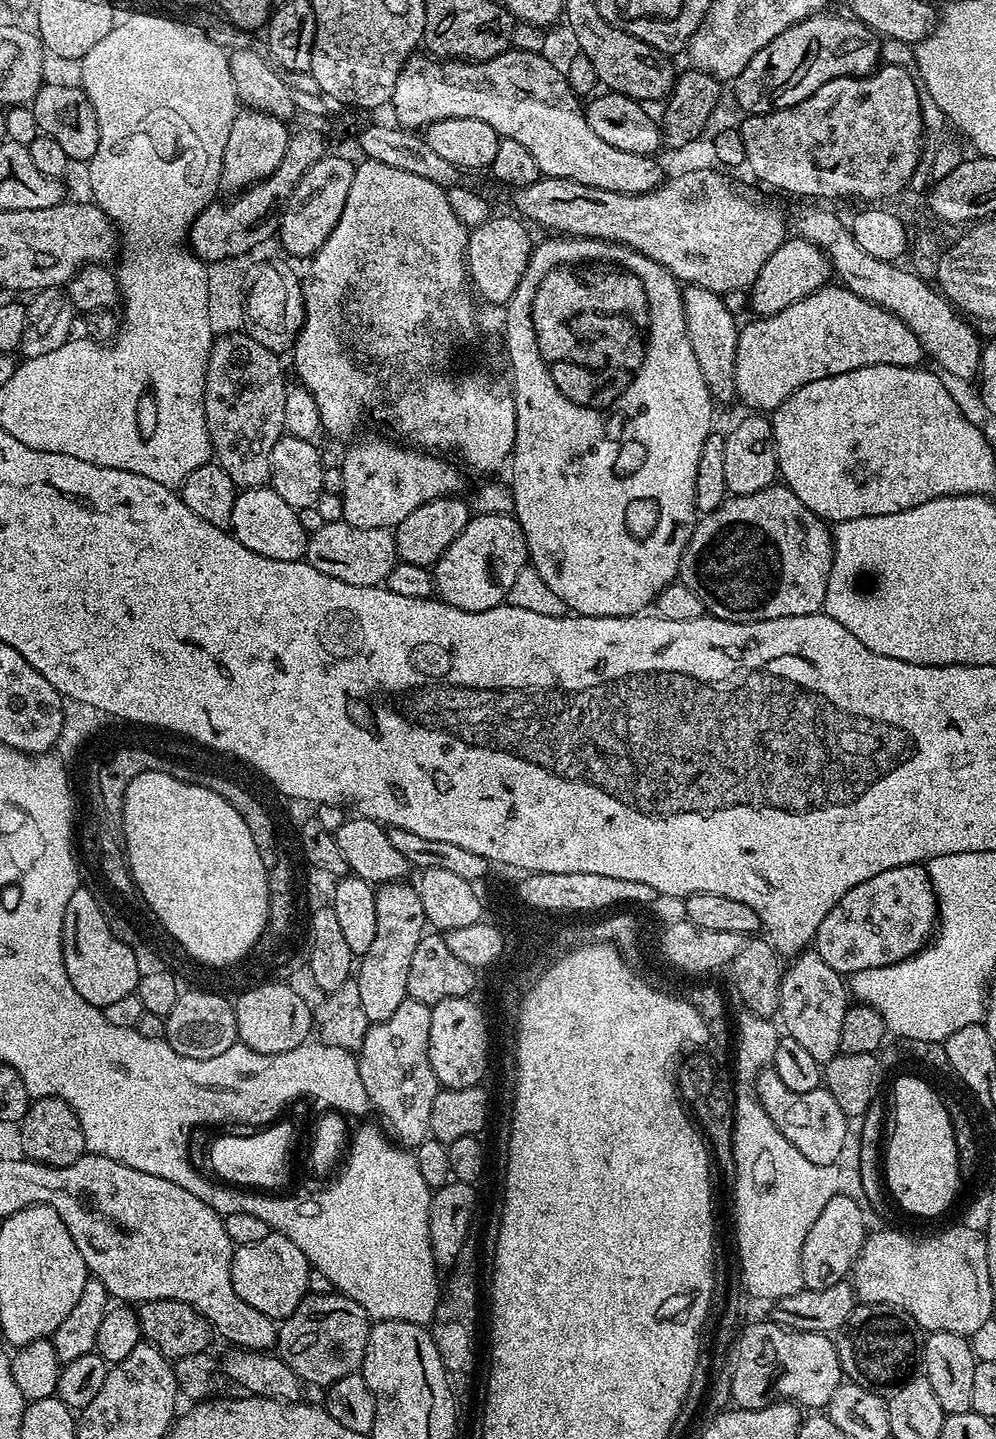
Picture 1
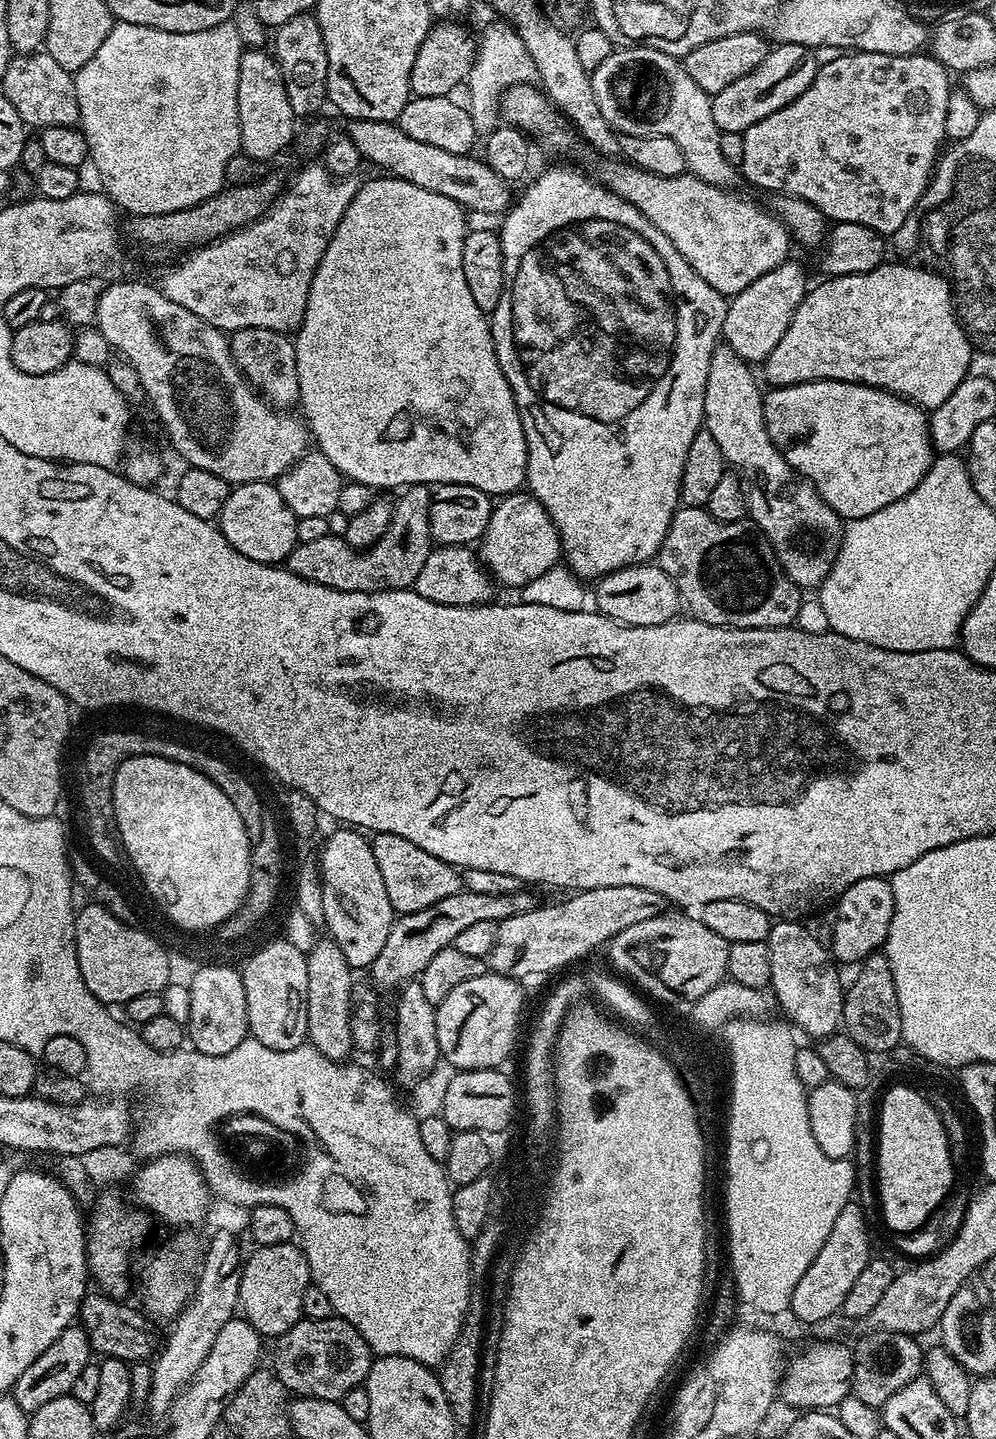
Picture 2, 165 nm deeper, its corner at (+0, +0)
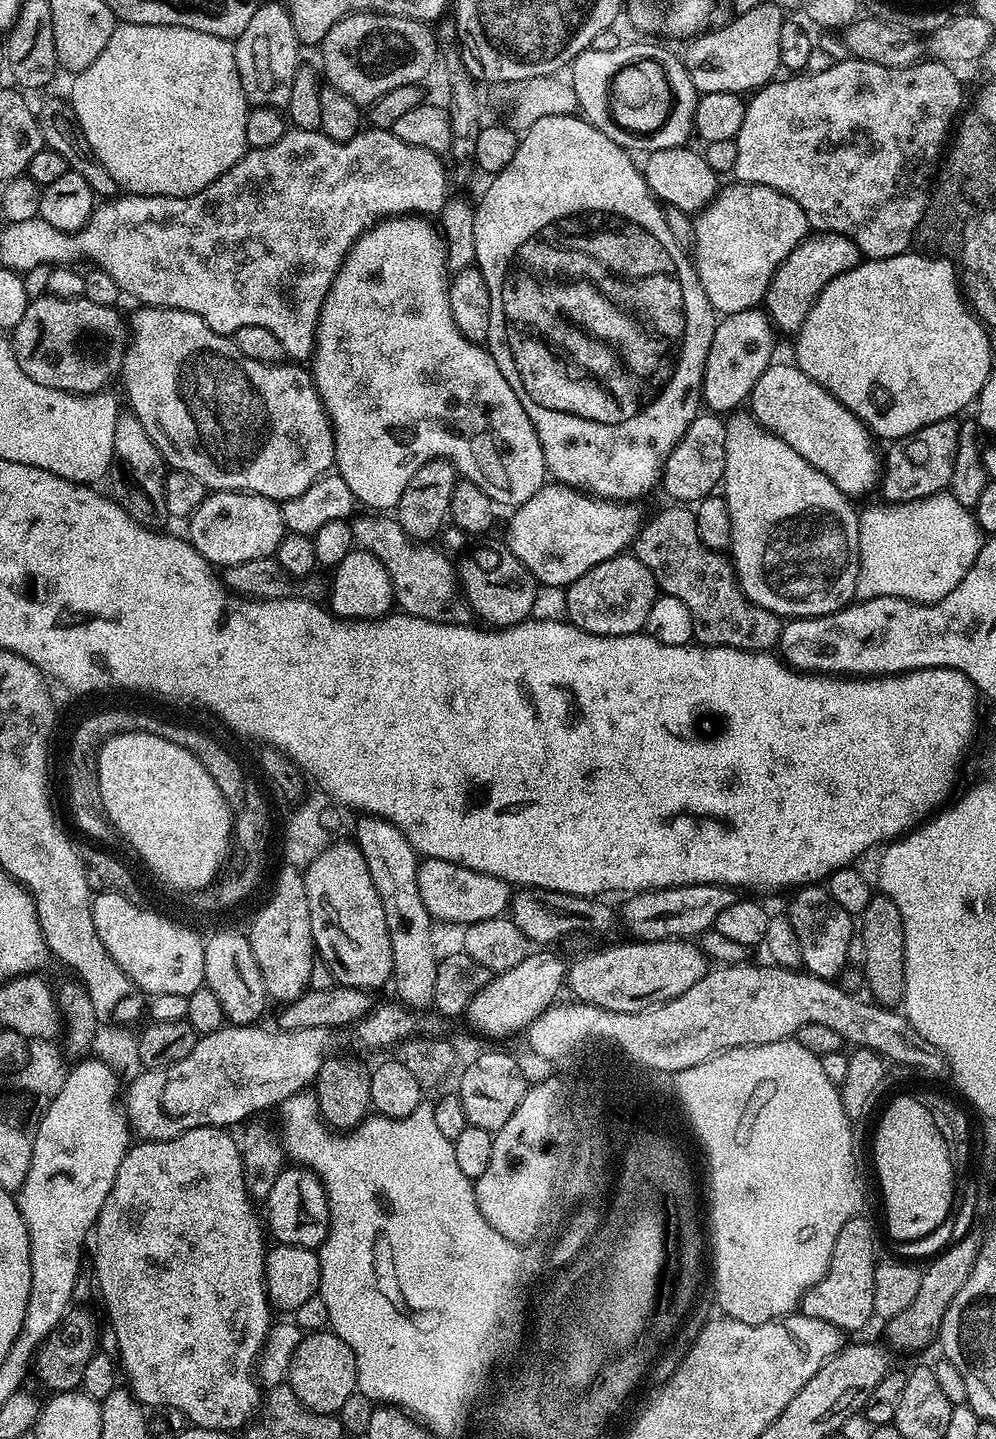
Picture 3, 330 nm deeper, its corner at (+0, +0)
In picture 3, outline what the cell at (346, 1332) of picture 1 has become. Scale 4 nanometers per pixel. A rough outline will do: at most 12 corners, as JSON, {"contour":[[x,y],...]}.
{"contour":[[331,1330],[301,1335],[286,1382],[310,1411],[357,1391],[356,1359]]}

